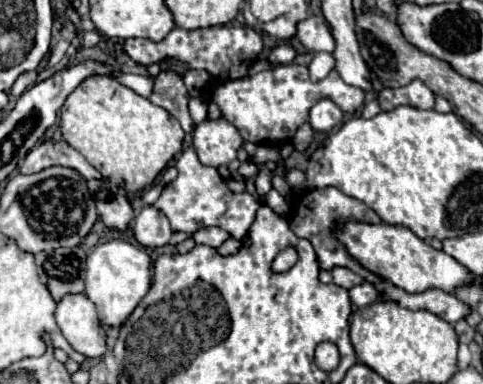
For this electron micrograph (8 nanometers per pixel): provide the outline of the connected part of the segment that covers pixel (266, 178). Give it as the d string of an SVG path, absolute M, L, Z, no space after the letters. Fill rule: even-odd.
M258 172L255 178L256 192L259 196L259 200L264 202L265 194L269 191L269 188L272 185L272 174L267 172Z

